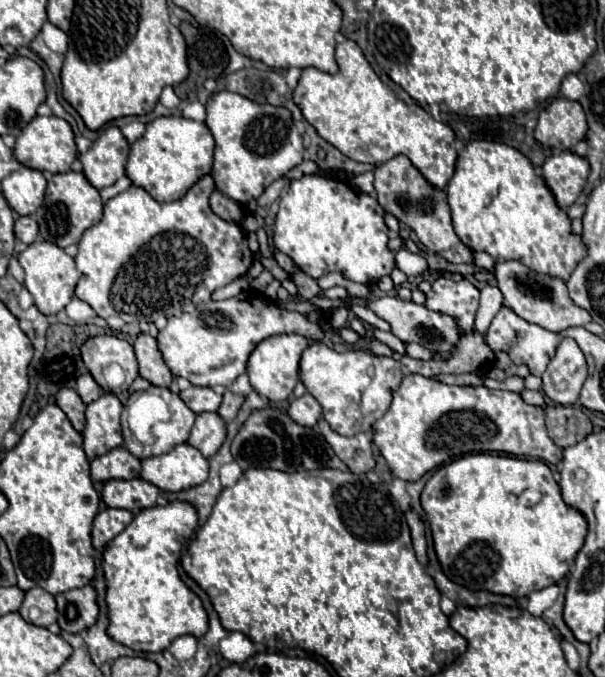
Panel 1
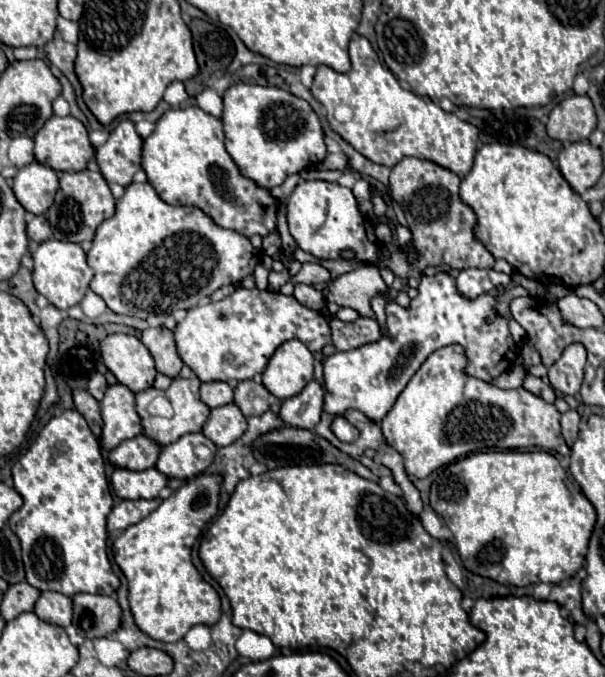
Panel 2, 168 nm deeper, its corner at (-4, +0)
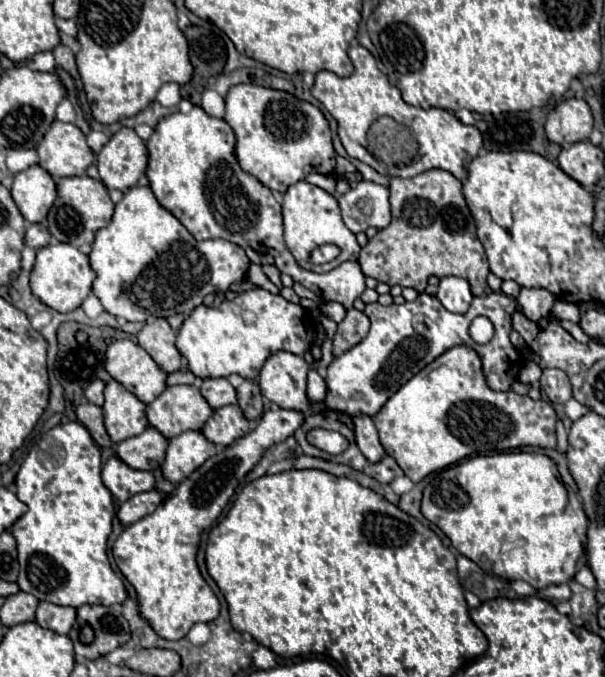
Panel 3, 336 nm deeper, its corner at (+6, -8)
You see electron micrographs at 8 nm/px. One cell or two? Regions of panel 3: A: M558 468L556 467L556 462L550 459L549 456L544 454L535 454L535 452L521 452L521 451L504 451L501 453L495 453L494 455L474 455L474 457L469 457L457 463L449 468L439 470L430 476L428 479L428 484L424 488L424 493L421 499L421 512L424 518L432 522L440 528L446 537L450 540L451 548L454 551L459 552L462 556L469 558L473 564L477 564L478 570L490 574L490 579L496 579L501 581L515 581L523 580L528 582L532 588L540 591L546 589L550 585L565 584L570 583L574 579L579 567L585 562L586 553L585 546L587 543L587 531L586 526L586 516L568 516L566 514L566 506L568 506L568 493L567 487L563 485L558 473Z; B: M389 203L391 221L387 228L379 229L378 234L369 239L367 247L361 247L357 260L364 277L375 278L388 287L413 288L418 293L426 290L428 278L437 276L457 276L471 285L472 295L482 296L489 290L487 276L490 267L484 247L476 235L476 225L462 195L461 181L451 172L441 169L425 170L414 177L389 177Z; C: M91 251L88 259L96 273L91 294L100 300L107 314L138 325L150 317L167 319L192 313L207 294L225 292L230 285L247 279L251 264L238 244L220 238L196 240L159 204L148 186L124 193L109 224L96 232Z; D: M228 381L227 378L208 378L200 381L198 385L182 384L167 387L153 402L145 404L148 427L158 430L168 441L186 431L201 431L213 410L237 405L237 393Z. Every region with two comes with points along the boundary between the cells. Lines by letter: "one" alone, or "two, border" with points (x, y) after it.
A: one
B: one
C: one
D: two, border (198, 385), (201, 396), (213, 409)

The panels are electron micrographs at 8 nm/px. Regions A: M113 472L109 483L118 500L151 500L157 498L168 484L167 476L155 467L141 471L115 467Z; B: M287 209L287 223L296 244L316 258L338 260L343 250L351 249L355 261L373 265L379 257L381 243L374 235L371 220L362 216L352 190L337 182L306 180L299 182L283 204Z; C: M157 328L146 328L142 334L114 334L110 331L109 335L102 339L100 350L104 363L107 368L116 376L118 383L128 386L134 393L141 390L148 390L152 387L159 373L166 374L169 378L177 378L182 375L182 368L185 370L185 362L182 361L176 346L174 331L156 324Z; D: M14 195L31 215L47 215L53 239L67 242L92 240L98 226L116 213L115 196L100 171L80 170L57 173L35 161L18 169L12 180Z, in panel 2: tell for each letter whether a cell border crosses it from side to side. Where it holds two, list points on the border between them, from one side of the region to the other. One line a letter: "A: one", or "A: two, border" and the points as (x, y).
A: one
B: one
C: two, border (138, 334), (138, 339), (149, 351), (154, 360), (155, 368), (159, 372)
D: two, border (59, 173), (58, 188), (52, 204), (47, 209), (47, 214)

